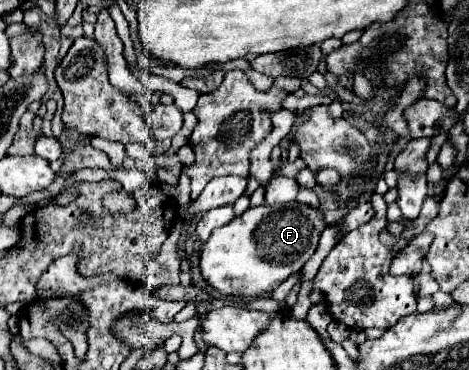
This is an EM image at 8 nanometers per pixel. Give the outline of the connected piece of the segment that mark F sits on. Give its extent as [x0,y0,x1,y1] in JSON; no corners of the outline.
[200,202,324,298]

